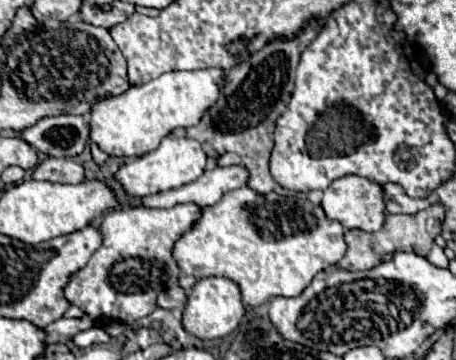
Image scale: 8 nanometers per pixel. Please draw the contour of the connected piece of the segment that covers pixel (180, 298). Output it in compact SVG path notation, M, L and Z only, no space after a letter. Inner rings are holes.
M171 287L159 293L157 297L157 305L163 309L183 309L185 307L185 291L181 287Z

